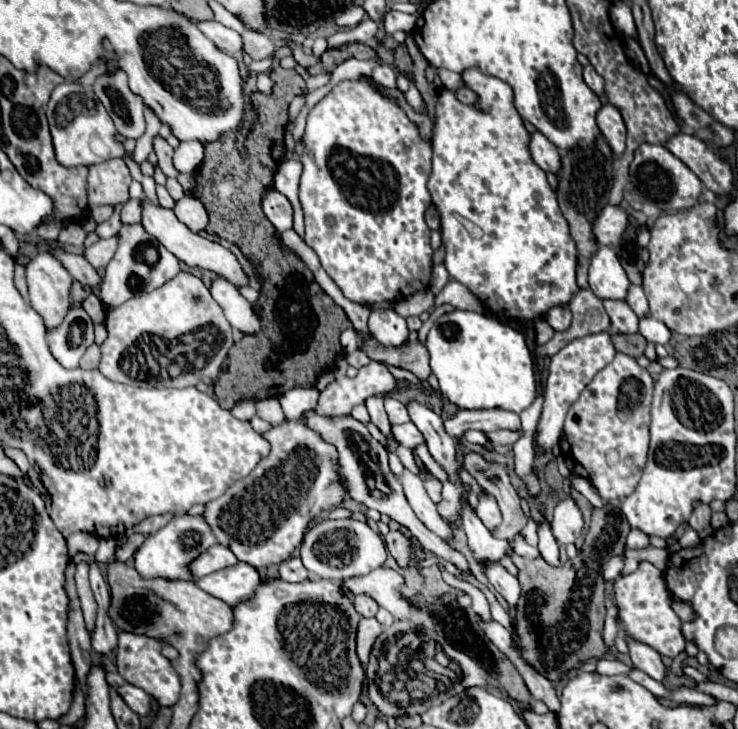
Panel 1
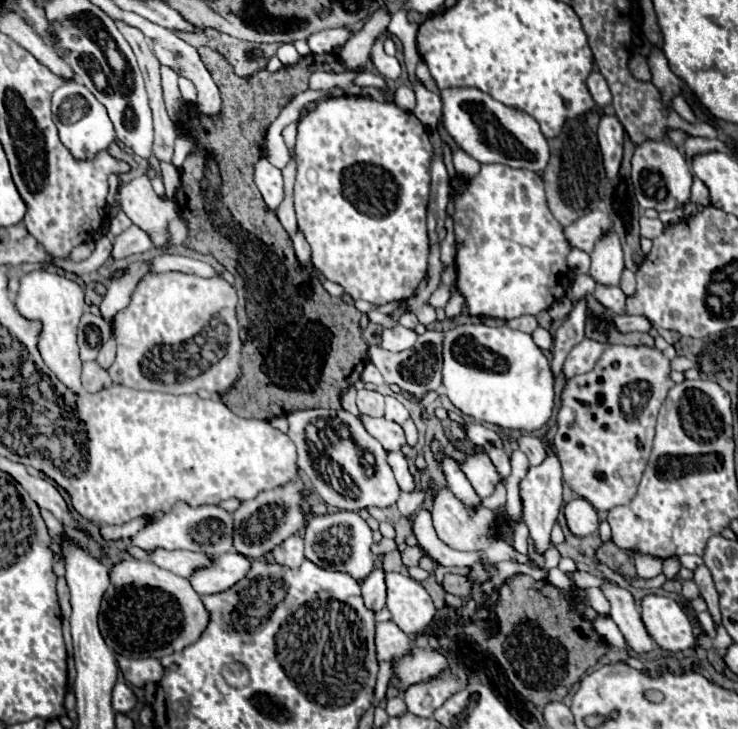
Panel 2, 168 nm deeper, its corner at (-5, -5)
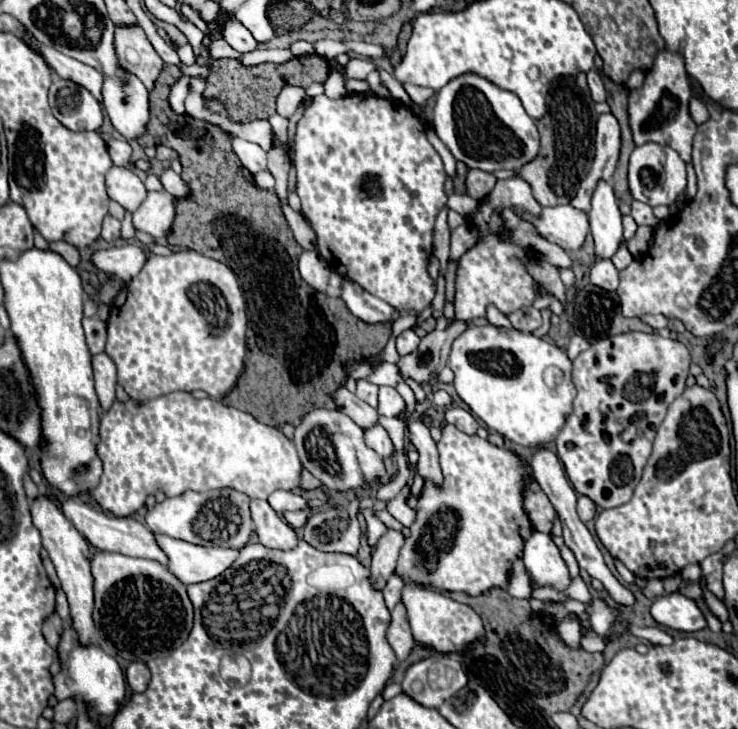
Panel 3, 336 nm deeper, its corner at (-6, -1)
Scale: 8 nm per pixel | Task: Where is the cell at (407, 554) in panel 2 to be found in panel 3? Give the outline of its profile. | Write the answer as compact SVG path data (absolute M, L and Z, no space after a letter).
M390 529L374 547L372 565L370 565L370 573L372 573L370 579L372 579L372 587L376 587L378 591L382 591L386 587L388 577L394 573L396 559L398 559L402 545L404 545L404 535Z

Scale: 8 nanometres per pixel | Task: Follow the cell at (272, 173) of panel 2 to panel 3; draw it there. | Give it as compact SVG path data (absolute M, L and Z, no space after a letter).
M232 137L232 147L236 151L236 155L240 157L242 165L250 171L250 173L260 173L260 171L266 171L268 169L268 163L266 163L266 151L256 145L256 143L250 143L250 141L244 141L240 137Z

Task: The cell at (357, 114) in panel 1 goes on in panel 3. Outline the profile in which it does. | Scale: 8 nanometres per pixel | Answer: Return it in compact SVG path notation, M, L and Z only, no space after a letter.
M326 95L314 97L312 105L304 111L302 119L296 125L296 135L294 135L294 167L296 167L296 193L302 201L302 215L310 221L316 237L318 237L318 253L326 259L326 263L344 279L358 283L364 291L376 295L378 299L390 303L392 307L400 311L422 311L434 297L436 285L428 275L428 261L432 255L432 231L434 231L434 221L436 215L444 209L446 205L446 195L444 195L444 179L446 171L442 165L440 155L436 149L430 145L424 133L424 123L400 101L396 99L386 99L386 97L376 97L376 95L344 95L340 99L328 99Z

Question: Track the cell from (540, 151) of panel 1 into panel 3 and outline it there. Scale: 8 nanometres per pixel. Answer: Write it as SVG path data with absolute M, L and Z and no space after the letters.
M460 75L444 85L434 103L432 125L452 155L470 169L518 171L536 159L540 135L536 121L526 113L518 95L496 87L478 75Z

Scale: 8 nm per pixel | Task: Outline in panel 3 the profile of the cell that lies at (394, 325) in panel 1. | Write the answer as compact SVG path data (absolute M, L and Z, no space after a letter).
M408 329L408 331L404 331L402 335L396 337L396 351L398 351L400 355L412 353L412 351L418 347L418 343L420 343L420 337L418 337L412 329Z

